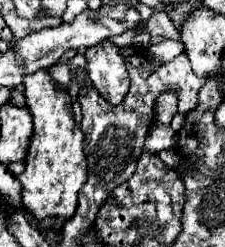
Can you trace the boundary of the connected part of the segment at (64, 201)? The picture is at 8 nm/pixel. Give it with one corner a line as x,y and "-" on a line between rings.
46,70
24,74
22,84
26,106
34,118
34,132
24,158
26,170
16,176
16,180
22,184
22,206
38,220
58,216
56,226
60,226
76,210
78,190
86,182
84,132
74,120
70,92
58,90
58,82

